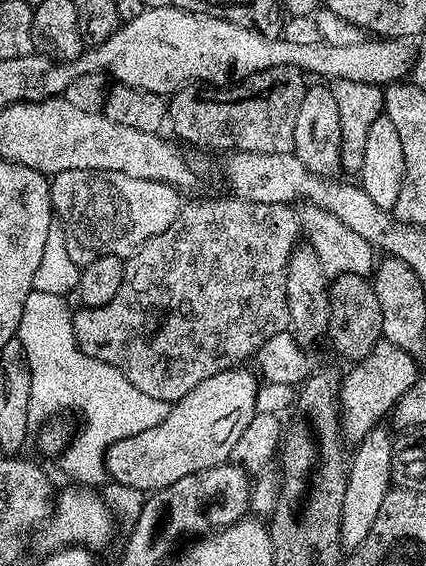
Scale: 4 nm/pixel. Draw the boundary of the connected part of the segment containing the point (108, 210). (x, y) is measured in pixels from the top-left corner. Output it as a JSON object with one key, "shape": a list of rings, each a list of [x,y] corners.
{"shape":[[[68,169],[50,179],[50,203],[57,222],[66,232],[68,257],[79,268],[87,267],[96,257],[129,257],[156,233],[164,233],[184,199],[169,183],[157,183],[144,177],[128,177],[123,171]]]}

